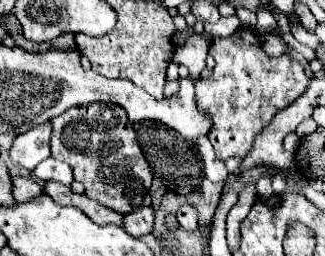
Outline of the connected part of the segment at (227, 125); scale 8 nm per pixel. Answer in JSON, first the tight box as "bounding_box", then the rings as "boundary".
{"bounding_box":[195,27,309,161],"boundary":[[[241,27],[231,37],[213,39],[209,53],[217,61],[213,75],[195,83],[197,105],[213,119],[209,141],[221,161],[227,161],[229,157],[245,157],[253,145],[253,137],[261,133],[261,127],[269,125],[277,111],[285,109],[305,93],[309,79],[301,63],[295,59],[267,57],[257,35],[247,27]]]}

